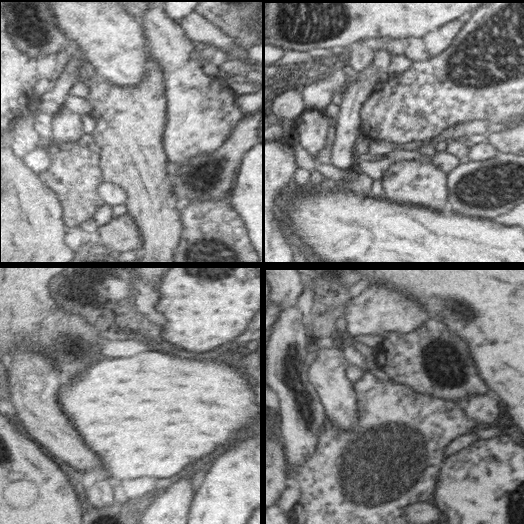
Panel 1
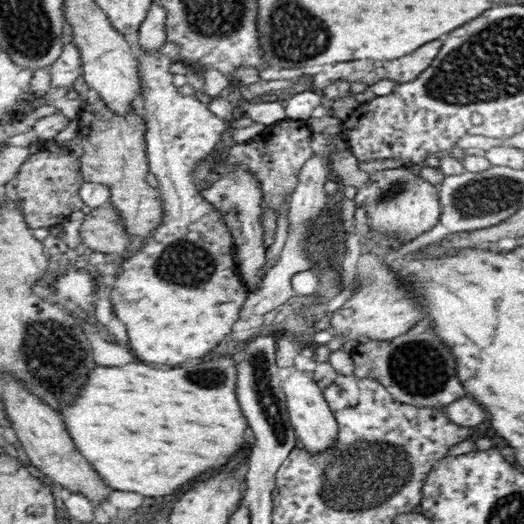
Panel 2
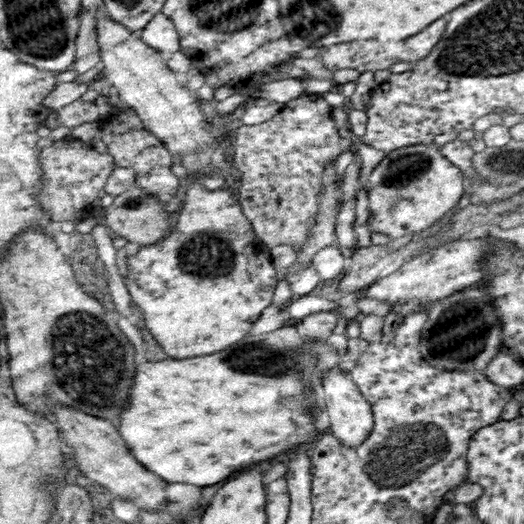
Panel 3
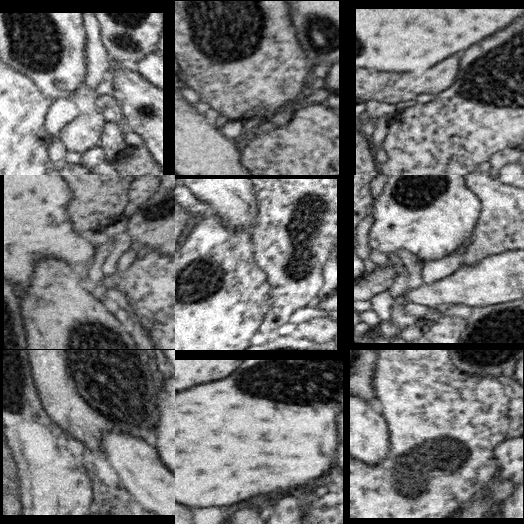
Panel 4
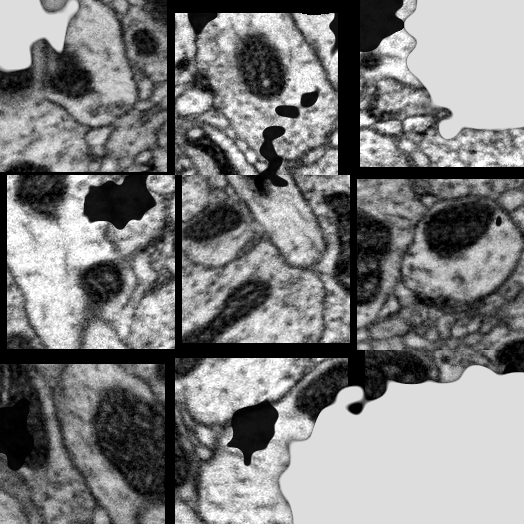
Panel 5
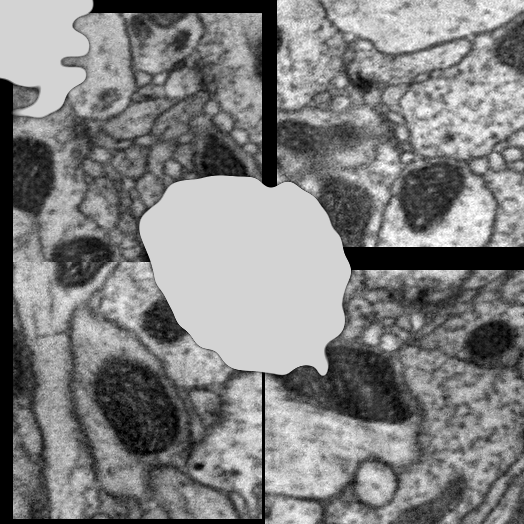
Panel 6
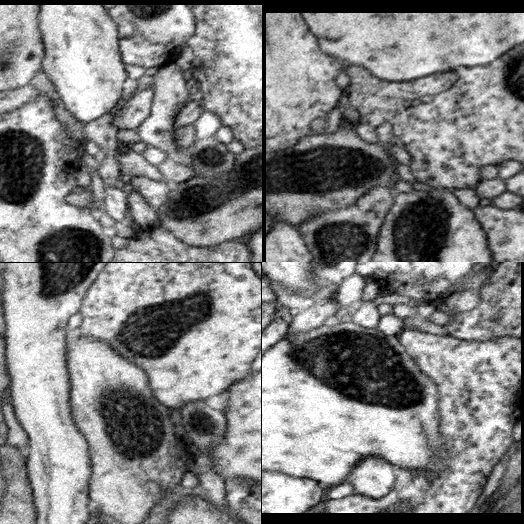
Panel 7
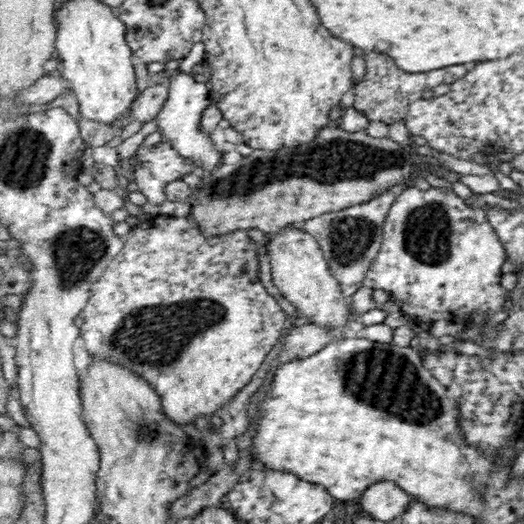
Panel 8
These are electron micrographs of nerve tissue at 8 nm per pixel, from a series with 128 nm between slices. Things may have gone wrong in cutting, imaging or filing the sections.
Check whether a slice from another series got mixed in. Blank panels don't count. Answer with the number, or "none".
none

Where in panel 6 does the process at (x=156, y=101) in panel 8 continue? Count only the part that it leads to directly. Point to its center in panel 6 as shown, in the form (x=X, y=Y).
(x=138, y=120)

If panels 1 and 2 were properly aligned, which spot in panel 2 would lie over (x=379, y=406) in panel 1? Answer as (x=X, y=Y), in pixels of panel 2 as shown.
(x=351, y=414)

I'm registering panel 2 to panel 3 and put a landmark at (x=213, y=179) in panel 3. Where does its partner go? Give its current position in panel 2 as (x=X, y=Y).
(x=194, y=194)

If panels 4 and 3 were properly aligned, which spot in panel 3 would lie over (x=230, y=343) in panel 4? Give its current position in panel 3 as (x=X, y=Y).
(x=238, y=323)

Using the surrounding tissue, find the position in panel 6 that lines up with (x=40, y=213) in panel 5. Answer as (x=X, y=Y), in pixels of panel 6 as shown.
(x=19, y=191)

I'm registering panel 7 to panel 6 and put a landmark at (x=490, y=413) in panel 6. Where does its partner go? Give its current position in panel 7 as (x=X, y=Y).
(x=484, y=395)

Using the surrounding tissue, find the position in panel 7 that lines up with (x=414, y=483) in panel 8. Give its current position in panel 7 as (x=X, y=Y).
(x=405, y=471)

